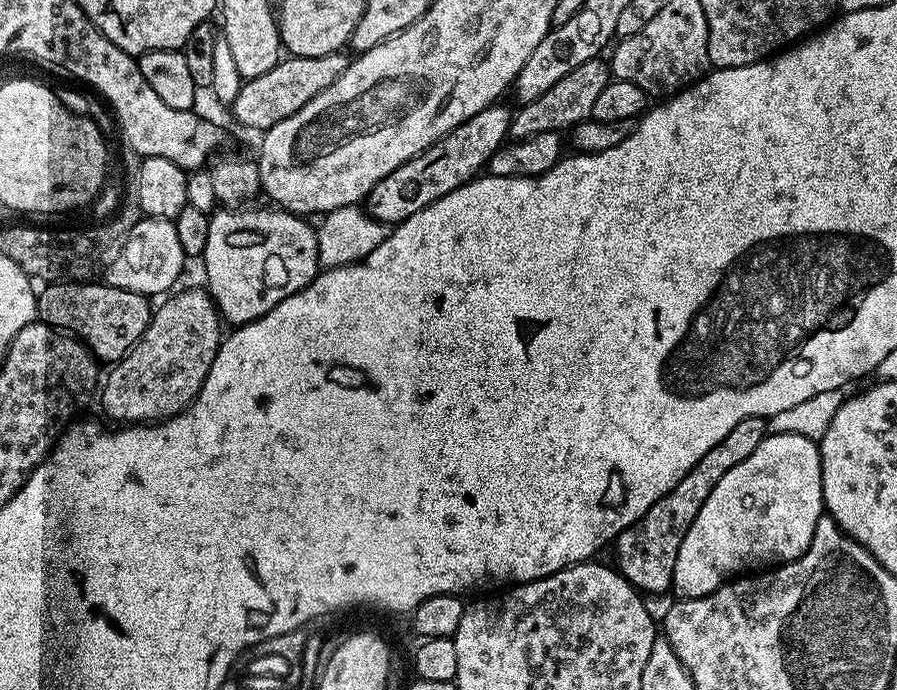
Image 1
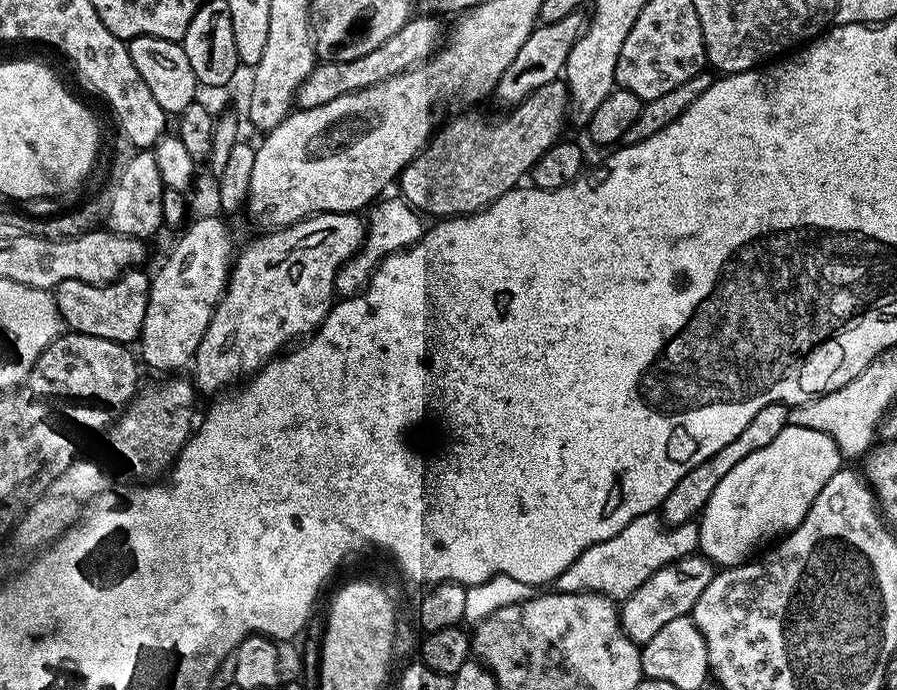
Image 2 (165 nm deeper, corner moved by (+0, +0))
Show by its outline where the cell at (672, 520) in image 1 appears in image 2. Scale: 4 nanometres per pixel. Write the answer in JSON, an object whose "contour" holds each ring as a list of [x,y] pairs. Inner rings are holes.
{"contour":[[[786,404],[762,406],[762,410],[758,410],[758,414],[754,414],[754,418],[750,418],[750,426],[746,426],[746,430],[742,430],[742,434],[738,434],[738,438],[726,442],[726,446],[722,446],[722,450],[718,450],[718,454],[710,454],[710,458],[706,458],[706,462],[694,466],[694,470],[690,470],[690,474],[686,474],[686,478],[682,478],[682,482],[678,482],[678,486],[674,486],[674,490],[670,490],[670,494],[664,500],[662,505],[663,523],[675,526],[695,521],[703,512],[710,494],[714,494],[718,482],[722,482],[722,478],[726,478],[726,474],[730,474],[730,470],[734,470],[734,466],[738,466],[738,462],[742,462],[742,458],[750,458],[750,454],[754,454],[754,450],[762,450],[762,446],[770,446],[770,442],[774,442],[774,438],[778,438],[778,434],[782,434],[782,430],[788,427],[789,409],[789,405]]]}

